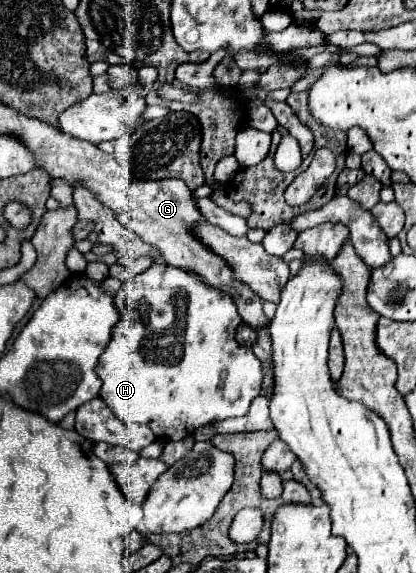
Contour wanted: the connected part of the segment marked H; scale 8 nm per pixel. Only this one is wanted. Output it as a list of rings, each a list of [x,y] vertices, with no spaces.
[[[152,263],[150,269],[122,283],[114,295],[120,321],[112,331],[112,341],[98,359],[96,373],[102,379],[100,397],[122,423],[144,423],[162,441],[180,441],[184,433],[194,435],[196,429],[218,423],[228,417],[242,417],[250,403],[262,391],[262,361],[250,347],[240,347],[236,327],[242,323],[234,299],[228,293],[210,289],[206,281],[198,281],[194,273]]]

